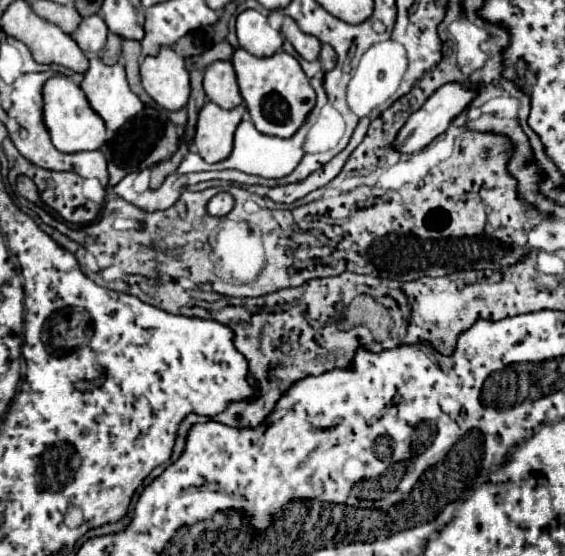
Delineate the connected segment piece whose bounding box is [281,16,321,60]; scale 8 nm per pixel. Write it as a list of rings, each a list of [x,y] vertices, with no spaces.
[[[285,16],[283,26],[281,26],[281,34],[285,36],[285,40],[289,40],[293,44],[297,54],[301,54],[305,60],[317,60],[319,58],[321,42],[317,42],[317,38],[313,38],[311,34],[305,34],[293,18]]]

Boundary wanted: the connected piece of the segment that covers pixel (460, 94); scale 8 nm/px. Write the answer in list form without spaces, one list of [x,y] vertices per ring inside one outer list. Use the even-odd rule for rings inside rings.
[[[455,82],[441,86],[437,92],[431,94],[431,98],[421,106],[421,110],[417,110],[417,112],[413,112],[413,114],[409,116],[409,120],[407,120],[405,126],[399,130],[399,134],[397,134],[395,142],[393,142],[395,150],[399,150],[399,152],[403,152],[403,154],[413,154],[413,152],[423,150],[435,136],[443,134],[443,132],[449,128],[451,120],[453,120],[457,114],[461,114],[461,110],[475,98],[475,94],[477,94],[477,92],[473,92],[473,90],[469,90],[469,88],[463,88],[461,84],[455,84]]]

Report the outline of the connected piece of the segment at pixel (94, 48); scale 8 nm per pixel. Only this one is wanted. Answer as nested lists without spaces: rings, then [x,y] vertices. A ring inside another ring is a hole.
[[[95,14],[95,16],[83,18],[79,28],[71,34],[71,38],[79,44],[83,52],[99,52],[105,46],[107,34],[109,30],[105,20],[99,14]]]

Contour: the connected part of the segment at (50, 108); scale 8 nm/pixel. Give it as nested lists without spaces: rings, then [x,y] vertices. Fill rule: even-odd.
[[[51,76],[43,86],[43,122],[51,136],[53,146],[59,152],[85,152],[99,150],[105,144],[105,124],[99,114],[95,114],[83,94],[83,90],[65,76]]]

